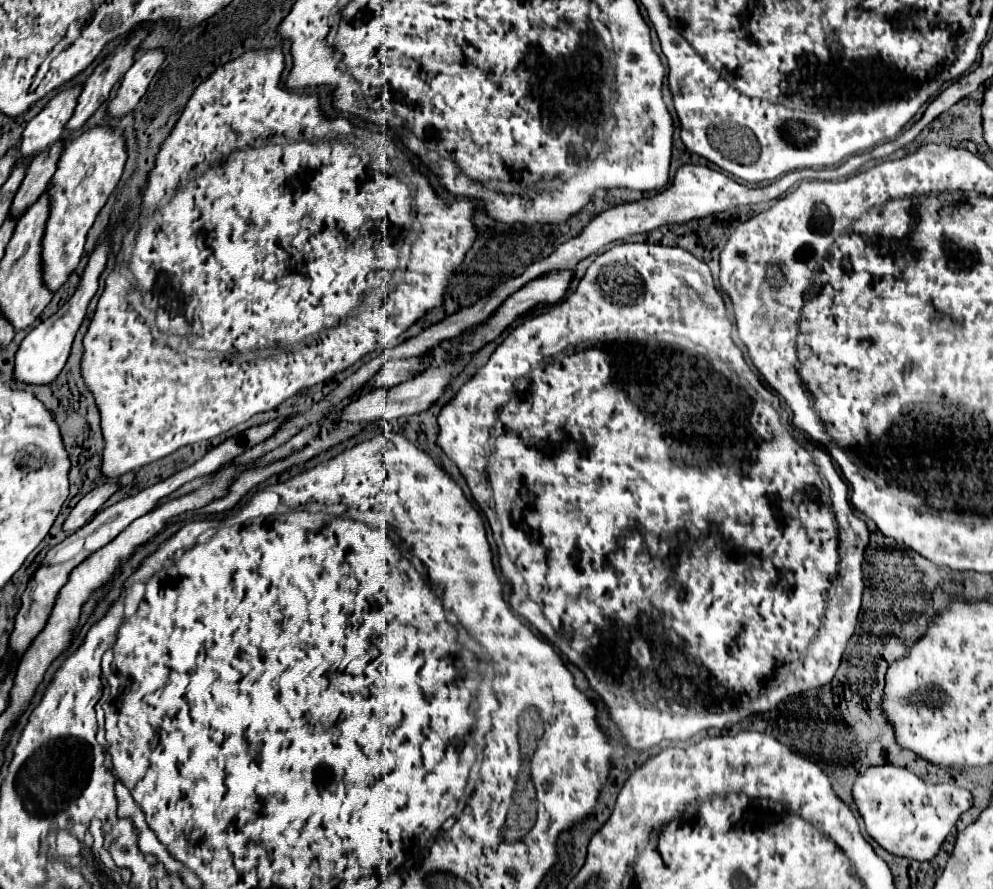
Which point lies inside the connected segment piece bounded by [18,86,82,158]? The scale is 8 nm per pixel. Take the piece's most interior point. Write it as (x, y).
(43, 130)

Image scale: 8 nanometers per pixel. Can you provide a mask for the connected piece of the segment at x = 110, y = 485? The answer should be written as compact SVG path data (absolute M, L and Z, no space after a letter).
M106 482L98 488L94 488L92 492L88 492L70 512L68 520L64 522L64 530L68 532L74 532L78 528L82 528L90 518L94 518L94 514L102 508L102 504L114 494L120 490L120 484L116 482Z

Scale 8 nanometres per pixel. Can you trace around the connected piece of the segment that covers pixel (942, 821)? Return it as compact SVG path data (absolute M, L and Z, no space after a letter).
M892 764L868 768L852 790L852 798L866 822L866 832L890 854L918 862L932 860L962 812L970 810L972 794L954 784L924 784L906 768Z

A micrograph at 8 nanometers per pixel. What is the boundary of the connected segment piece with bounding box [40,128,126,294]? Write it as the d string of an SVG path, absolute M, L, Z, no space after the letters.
M112 128L88 130L64 148L48 188L50 216L44 228L40 252L44 264L44 284L46 288L50 288L52 294L68 280L70 272L78 266L84 252L86 234L92 228L96 214L102 210L108 196L116 188L124 170L124 162L126 150L122 132Z

